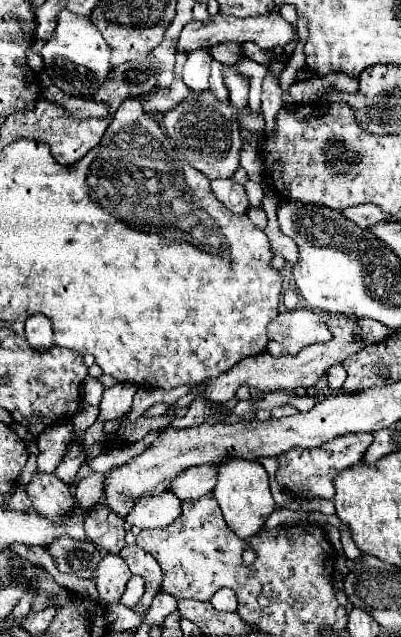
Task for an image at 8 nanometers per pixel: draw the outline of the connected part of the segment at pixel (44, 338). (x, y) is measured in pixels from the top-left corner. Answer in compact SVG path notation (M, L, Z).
M29 316L25 322L25 338L33 350L43 352L53 346L53 330L49 318L45 316Z

